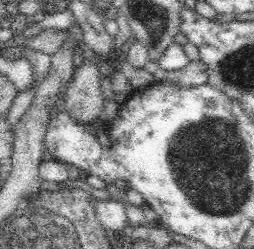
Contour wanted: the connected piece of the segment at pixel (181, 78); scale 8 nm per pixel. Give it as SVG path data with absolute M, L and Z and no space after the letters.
M200 60L190 62L181 70L166 71L160 68L156 62L147 62L143 69L154 75L155 81L173 82L180 86L198 86L198 84L206 84L208 82L208 69L206 64Z

